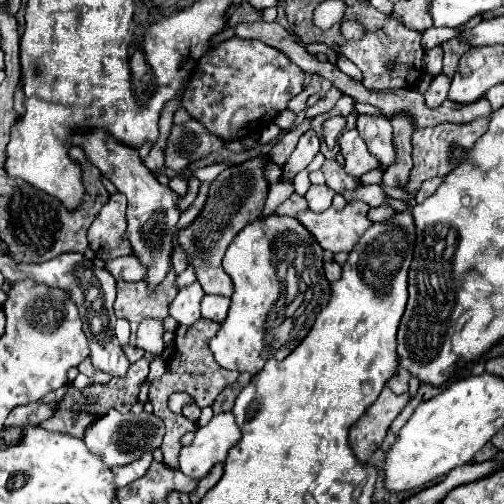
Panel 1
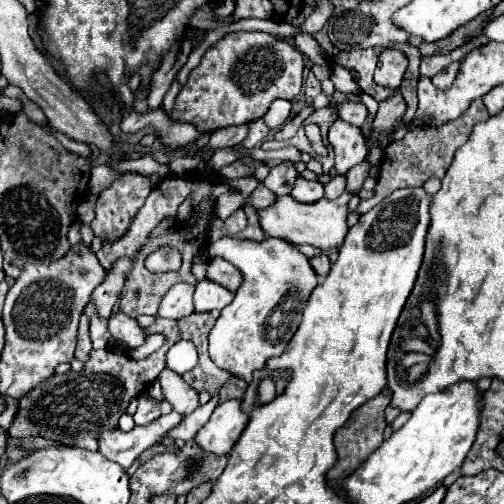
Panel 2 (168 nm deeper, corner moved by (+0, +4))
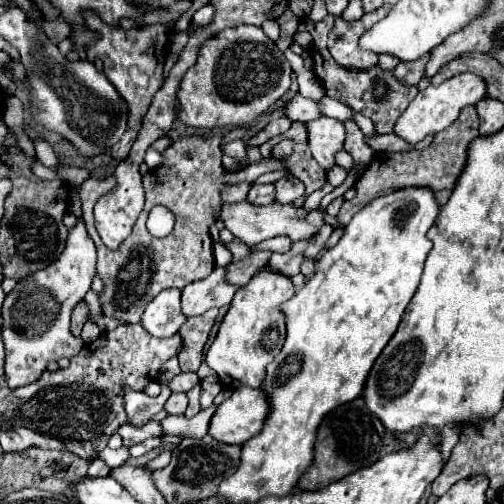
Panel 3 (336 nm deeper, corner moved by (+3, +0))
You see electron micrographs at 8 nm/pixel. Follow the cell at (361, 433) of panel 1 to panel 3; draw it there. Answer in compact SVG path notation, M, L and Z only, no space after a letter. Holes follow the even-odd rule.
M362 398L352 400L350 404L338 406L330 412L318 428L318 440L314 450L314 464L312 468L300 478L298 486L302 490L322 490L328 484L342 480L350 472L356 472L364 466L374 464L380 458L380 450L384 446L384 424L374 416Z

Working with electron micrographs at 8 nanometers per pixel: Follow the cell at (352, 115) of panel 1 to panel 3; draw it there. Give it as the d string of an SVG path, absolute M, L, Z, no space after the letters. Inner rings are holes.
M294 122L292 128L272 140L268 140L266 144L260 146L260 152L264 158L270 158L270 150L272 146L276 146L280 140L284 138L294 138L296 140L296 148L292 152L292 156L286 160L290 166L290 174L296 176L298 180L304 182L306 186L306 196L318 188L322 188L322 184L326 182L326 170L322 170L318 166L318 162L310 156L310 148L306 144L306 124L304 122Z

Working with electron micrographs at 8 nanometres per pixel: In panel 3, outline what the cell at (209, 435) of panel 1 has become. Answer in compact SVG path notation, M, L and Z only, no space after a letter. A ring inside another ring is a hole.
M238 388L216 408L208 434L224 444L244 444L262 430L266 414L268 400L262 390Z

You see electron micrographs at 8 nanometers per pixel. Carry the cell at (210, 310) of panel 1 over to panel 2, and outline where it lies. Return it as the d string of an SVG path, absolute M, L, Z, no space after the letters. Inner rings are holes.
M205 278L195 286L195 312L209 312L209 310L223 310L227 304L233 302L233 292L223 288L221 284Z

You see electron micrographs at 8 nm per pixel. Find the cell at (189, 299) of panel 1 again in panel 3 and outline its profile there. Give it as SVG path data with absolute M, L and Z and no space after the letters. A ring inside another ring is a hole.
M178 288L162 290L144 310L142 326L158 338L168 338L186 322L182 314L182 294Z

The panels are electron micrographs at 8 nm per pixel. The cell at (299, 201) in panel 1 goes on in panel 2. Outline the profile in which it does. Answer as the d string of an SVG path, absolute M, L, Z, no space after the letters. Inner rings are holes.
M259 184L243 202L243 206L253 206L253 208L265 208L265 204L271 204L277 196L273 196L273 192L269 192L263 184Z

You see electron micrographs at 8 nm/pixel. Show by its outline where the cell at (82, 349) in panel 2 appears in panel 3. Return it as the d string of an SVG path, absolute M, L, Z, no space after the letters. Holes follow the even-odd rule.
M80 302L80 304L74 308L74 314L72 314L72 334L74 334L74 336L80 336L86 318L88 318L88 308L86 308L84 302Z

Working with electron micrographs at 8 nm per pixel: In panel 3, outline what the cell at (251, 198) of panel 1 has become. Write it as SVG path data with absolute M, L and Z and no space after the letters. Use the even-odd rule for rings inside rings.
M254 252L246 258L242 258L240 262L232 262L230 266L226 266L226 282L234 284L234 286L244 286L250 282L250 278L264 266L268 264L272 252Z

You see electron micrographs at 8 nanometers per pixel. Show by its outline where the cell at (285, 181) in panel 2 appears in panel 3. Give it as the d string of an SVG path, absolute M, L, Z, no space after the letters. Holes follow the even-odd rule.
M252 184L248 194L248 202L252 204L270 204L274 202L274 184Z

